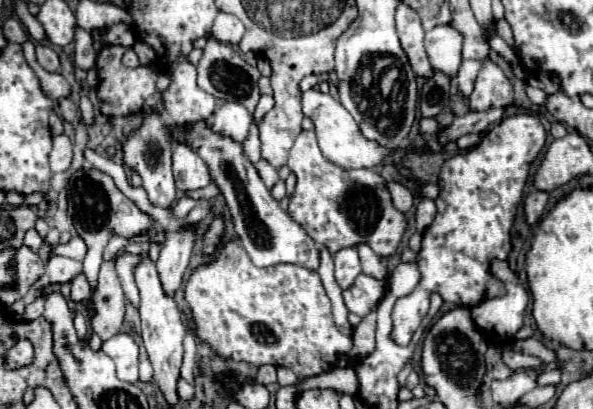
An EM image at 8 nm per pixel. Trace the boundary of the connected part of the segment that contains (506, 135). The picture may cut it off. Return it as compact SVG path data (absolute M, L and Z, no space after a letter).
M513 115L513 117L505 117L499 125L495 125L483 137L483 141L479 145L475 145L471 151L459 153L459 155L451 157L449 161L445 161L445 165L441 167L441 175L439 175L441 195L435 201L437 203L437 217L435 217L433 225L423 233L423 249L417 255L417 265L421 271L421 283L411 295L399 299L393 307L395 329L393 329L391 337L395 343L407 345L411 341L411 335L421 325L421 319L425 317L425 313L429 309L429 295L431 293L439 293L443 297L443 301L449 301L449 303L455 303L461 307L473 307L487 297L499 297L505 293L505 285L489 273L489 263L495 257L507 259L507 255L511 251L509 231L513 227L517 205L519 205L521 195L523 195L529 165L537 157L541 147L545 145L545 137L547 137L547 133L545 133L539 117L535 117L535 115Z

